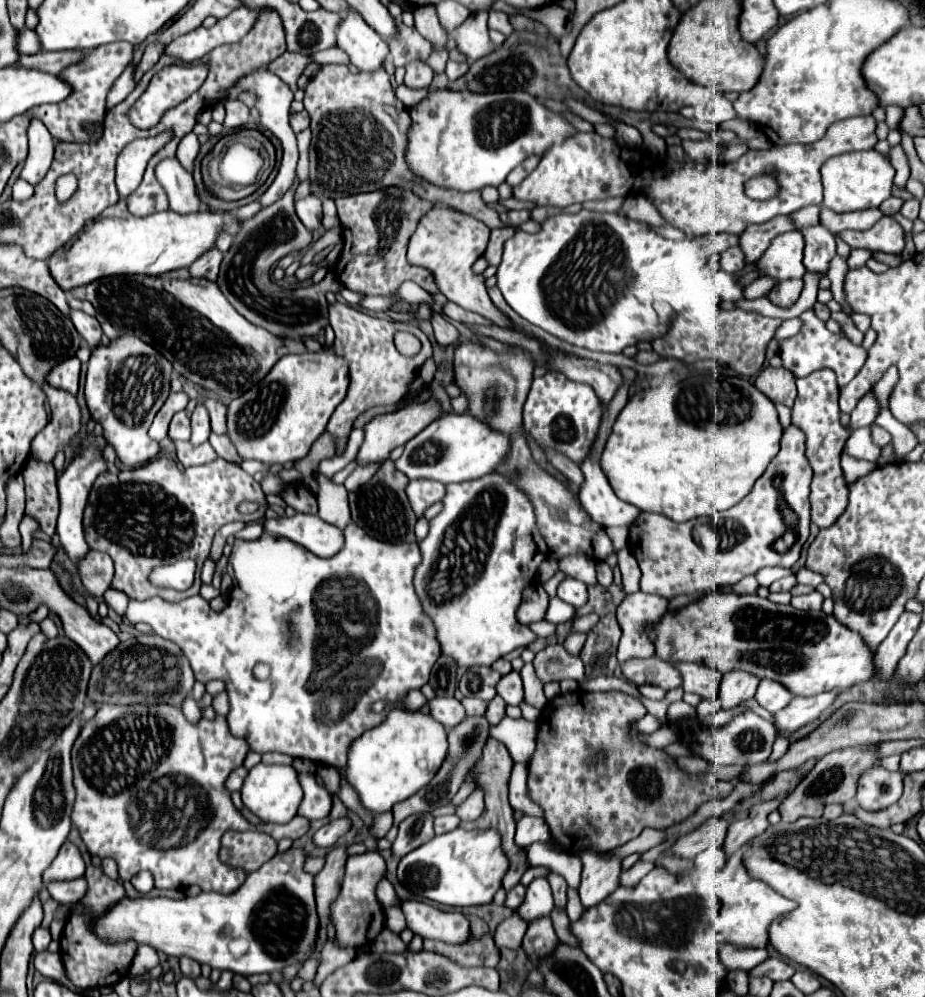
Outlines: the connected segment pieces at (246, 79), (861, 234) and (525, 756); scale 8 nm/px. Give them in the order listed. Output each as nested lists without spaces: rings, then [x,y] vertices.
[[[261,65],[261,67],[257,67],[255,71],[243,75],[241,79],[237,79],[231,89],[225,89],[225,91],[221,93],[221,101],[219,101],[219,103],[225,105],[227,101],[235,101],[235,99],[239,99],[241,93],[253,93],[253,95],[257,97],[255,109],[259,111],[259,125],[265,127],[267,131],[271,131],[271,133],[279,139],[279,143],[281,143],[281,147],[283,147],[283,165],[279,167],[279,173],[277,173],[275,181],[271,183],[271,187],[269,187],[269,189],[263,193],[263,197],[259,199],[261,205],[267,207],[267,205],[271,205],[273,201],[277,201],[279,197],[283,197],[283,193],[291,187],[291,181],[295,179],[295,167],[297,167],[299,153],[297,153],[295,133],[293,133],[293,129],[291,129],[291,125],[289,125],[289,105],[291,105],[291,101],[293,101],[293,93],[289,91],[289,87],[287,87],[275,73],[269,73],[267,65]]]
[[[881,217],[871,229],[865,231],[841,231],[843,241],[853,249],[863,247],[871,251],[883,251],[901,255],[905,249],[905,231],[893,217]]]
[[[505,717],[499,725],[489,727],[489,737],[499,739],[505,743],[509,753],[513,755],[515,763],[527,763],[531,761],[535,749],[537,749],[537,723],[527,719],[511,719]]]

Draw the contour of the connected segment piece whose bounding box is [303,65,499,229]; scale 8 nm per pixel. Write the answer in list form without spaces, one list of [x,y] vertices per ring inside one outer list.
[[[323,65],[321,71],[309,81],[303,103],[311,115],[313,131],[309,149],[309,179],[313,195],[337,199],[351,193],[395,185],[413,189],[427,201],[447,201],[447,205],[463,209],[465,213],[485,221],[491,229],[499,227],[497,211],[483,203],[481,191],[463,193],[443,189],[413,175],[405,159],[411,117],[405,105],[395,99],[389,75],[383,69],[371,73],[351,73],[347,65]]]

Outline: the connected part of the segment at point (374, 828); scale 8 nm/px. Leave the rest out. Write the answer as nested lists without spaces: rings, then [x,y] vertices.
[[[383,813],[383,815],[375,815],[371,827],[369,827],[369,835],[375,839],[381,839],[387,835],[387,831],[393,827],[393,813]]]

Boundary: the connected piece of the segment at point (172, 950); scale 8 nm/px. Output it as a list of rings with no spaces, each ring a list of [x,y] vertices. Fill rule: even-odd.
[[[289,849],[285,853],[277,853],[273,859],[263,863],[259,869],[251,871],[245,883],[229,895],[215,893],[215,891],[201,891],[195,897],[183,899],[167,899],[167,897],[139,897],[139,899],[123,899],[119,907],[111,907],[113,913],[105,913],[103,919],[99,917],[93,921],[93,929],[99,931],[99,937],[105,941],[123,941],[133,939],[137,943],[151,945],[157,951],[173,957],[191,957],[197,963],[205,963],[209,967],[221,971],[233,971],[239,975],[253,975],[253,973],[273,973],[283,971],[289,965],[301,965],[313,957],[317,939],[319,939],[319,915],[315,911],[315,897],[313,897],[313,875],[301,871],[303,867],[303,851]],[[235,937],[245,937],[249,941],[249,949],[241,957],[233,957],[229,951],[229,941]]]

